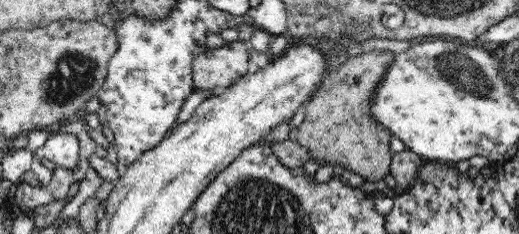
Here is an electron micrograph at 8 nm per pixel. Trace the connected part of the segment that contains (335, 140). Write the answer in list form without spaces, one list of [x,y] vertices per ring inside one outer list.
[[[372,52],[353,56],[344,64],[331,71],[323,78],[322,84],[316,91],[315,97],[307,101],[305,106],[305,118],[298,127],[296,142],[305,147],[309,152],[310,161],[322,162],[321,167],[343,166],[354,174],[361,176],[363,182],[379,182],[390,174],[392,153],[389,151],[389,142],[392,137],[390,132],[370,117],[369,109],[372,101],[373,89],[381,81],[381,75],[385,73],[387,65],[393,61],[394,55],[390,52]]]

